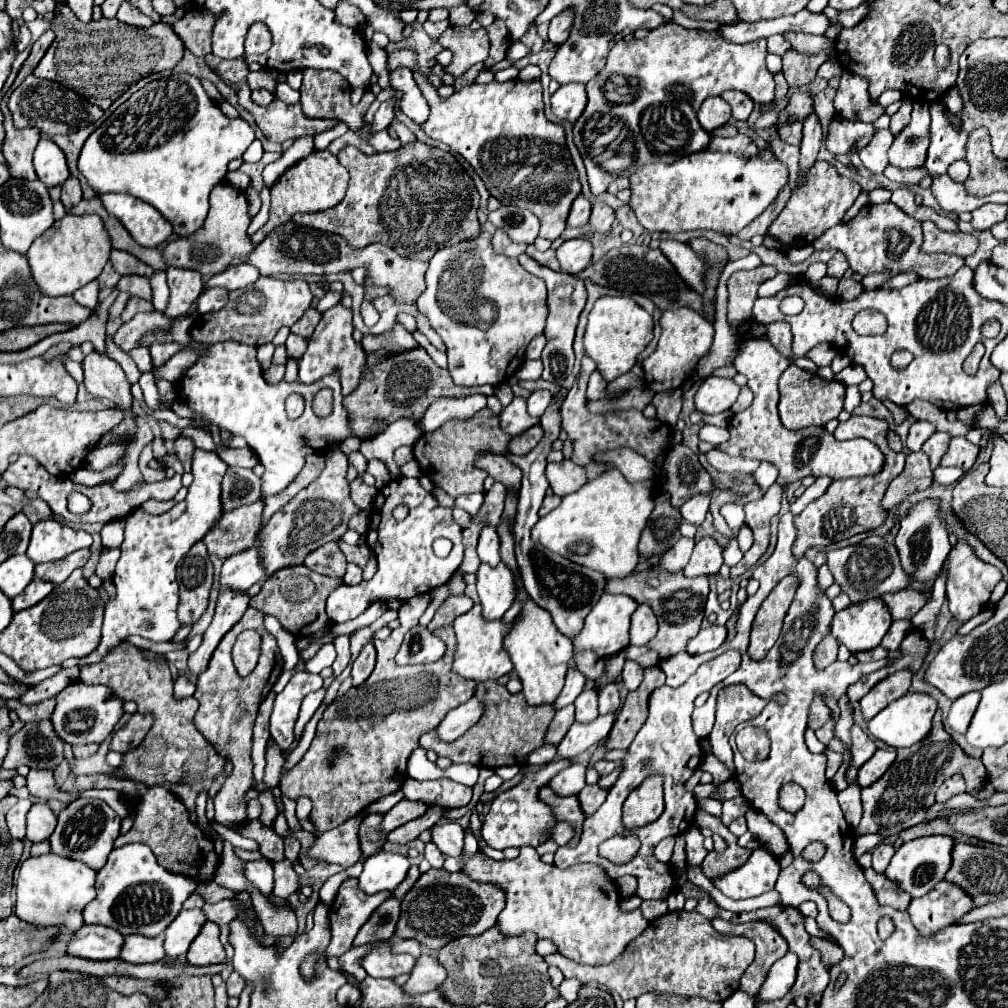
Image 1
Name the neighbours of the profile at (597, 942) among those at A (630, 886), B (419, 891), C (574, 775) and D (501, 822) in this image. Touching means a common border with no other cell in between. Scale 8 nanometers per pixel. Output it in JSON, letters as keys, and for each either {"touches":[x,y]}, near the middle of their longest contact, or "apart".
{"A":{"touches":[617,890]},"B":{"touches":[491,884]},"C":"apart","D":{"touches":[529,845]}}

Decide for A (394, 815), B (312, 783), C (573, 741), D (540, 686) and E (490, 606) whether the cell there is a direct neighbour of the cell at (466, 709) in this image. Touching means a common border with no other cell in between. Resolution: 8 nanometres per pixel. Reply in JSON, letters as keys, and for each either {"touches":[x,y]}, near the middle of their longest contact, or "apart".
{"A":"apart","B":{"touches":[453,709]},"C":"apart","D":"apart","E":"apart"}

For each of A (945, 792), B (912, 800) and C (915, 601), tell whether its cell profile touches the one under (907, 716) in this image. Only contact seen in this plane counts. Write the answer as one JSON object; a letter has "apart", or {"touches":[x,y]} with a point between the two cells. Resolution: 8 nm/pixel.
{"A":"apart","B":{"touches":[923,737]},"C":"apart"}

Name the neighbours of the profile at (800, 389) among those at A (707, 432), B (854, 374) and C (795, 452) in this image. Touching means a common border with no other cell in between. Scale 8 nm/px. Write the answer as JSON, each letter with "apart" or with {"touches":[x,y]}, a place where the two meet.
{"A":"apart","B":{"touches":[840,381]},"C":{"touches":[778,408]}}

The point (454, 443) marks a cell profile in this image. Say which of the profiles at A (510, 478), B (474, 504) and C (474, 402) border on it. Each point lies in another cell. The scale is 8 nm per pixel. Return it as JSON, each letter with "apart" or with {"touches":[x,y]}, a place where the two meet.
{"A":{"touches":[486,453]},"B":{"touches":[468,493]},"C":{"touches":[455,420]}}

